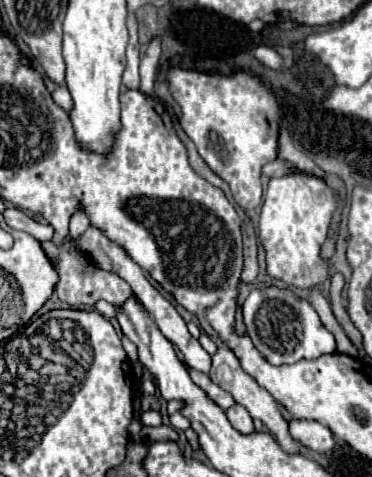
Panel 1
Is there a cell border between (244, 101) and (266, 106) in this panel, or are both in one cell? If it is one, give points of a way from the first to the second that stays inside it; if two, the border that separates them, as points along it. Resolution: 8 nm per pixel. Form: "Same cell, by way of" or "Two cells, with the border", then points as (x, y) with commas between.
Same cell, by way of (255, 105)

